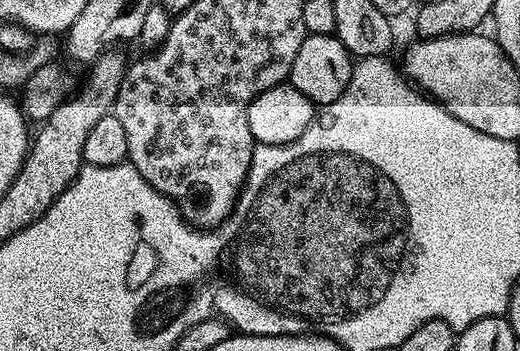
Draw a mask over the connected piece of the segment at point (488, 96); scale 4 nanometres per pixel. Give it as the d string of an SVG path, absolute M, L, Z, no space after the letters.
M480 31L456 32L453 36L436 36L430 40L418 39L405 52L406 77L426 96L437 101L446 108L459 122L467 122L467 126L475 126L475 130L483 130L483 134L493 132L493 47L497 44L492 35L480 36Z

